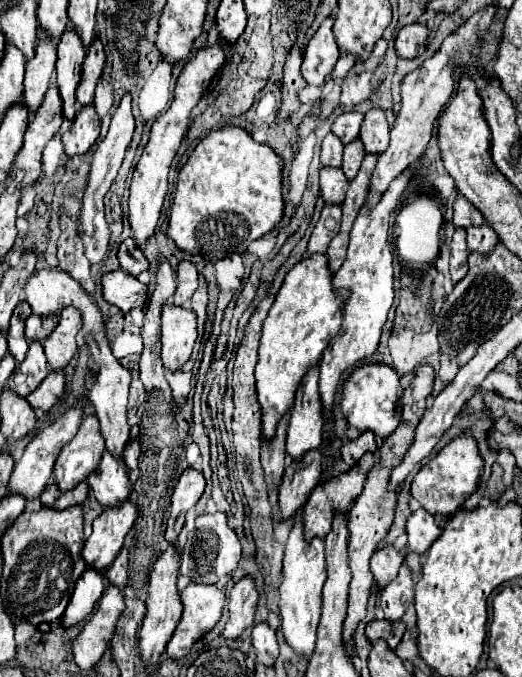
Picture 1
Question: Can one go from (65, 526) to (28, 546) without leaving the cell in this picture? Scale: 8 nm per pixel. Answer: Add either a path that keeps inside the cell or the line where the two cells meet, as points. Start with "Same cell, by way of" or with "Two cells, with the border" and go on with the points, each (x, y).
Same cell, by way of (47, 536)

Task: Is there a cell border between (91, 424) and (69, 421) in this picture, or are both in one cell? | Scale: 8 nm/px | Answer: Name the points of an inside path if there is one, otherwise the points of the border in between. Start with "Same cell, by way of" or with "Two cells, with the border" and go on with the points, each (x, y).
Two cells, with the border (52, 482), (56, 458), (59, 456), (60, 450), (77, 434), (82, 418)

